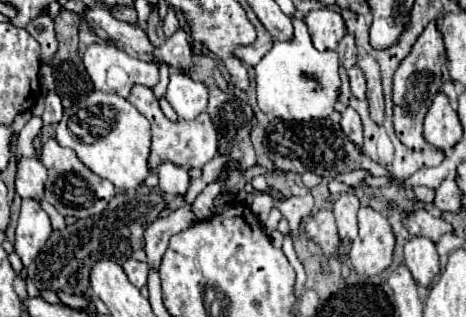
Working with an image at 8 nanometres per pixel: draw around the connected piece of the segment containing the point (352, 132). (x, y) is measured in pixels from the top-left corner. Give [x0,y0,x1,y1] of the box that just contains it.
[340,106,362,146]

